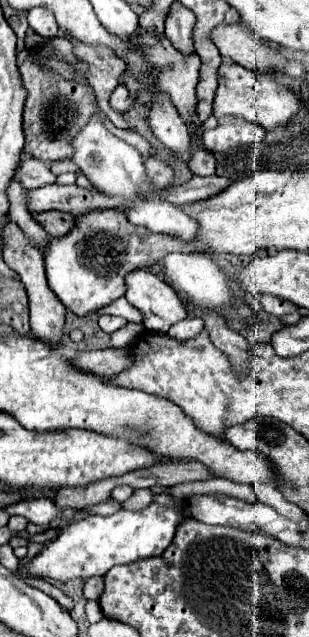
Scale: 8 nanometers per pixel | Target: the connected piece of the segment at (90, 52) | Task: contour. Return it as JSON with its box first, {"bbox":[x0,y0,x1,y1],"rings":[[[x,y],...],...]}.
{"bbox":[74,42,130,128],"rings":[[[74,42],[74,52],[80,60],[88,64],[88,82],[96,92],[100,112],[118,128],[130,128],[122,114],[114,112],[108,104],[108,96],[120,84],[120,76],[126,68],[124,60],[108,52],[108,48],[92,48],[80,42]]]}

